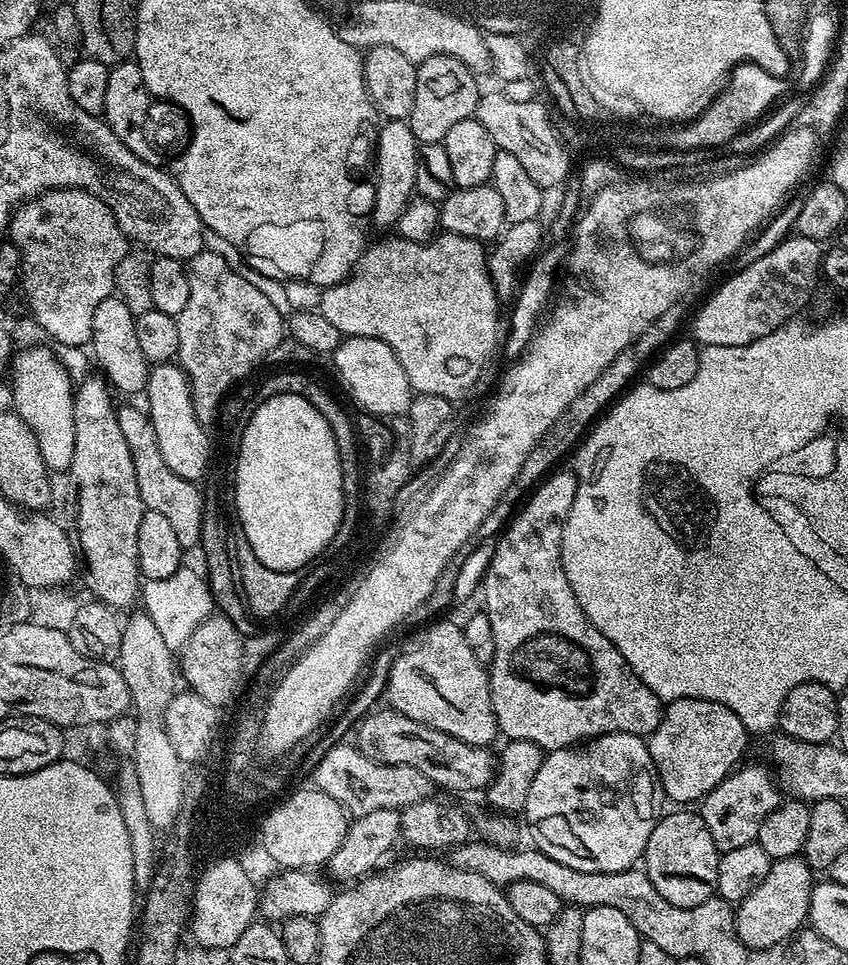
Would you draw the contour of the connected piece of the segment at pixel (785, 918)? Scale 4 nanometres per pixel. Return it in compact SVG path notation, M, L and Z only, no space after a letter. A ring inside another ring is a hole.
M803 855L791 856L774 860L766 878L745 898L739 901L735 909L736 936L748 948L772 948L775 944L783 944L795 937L796 933L805 927L808 919L808 907L810 906L810 894L814 883L814 869L804 861Z

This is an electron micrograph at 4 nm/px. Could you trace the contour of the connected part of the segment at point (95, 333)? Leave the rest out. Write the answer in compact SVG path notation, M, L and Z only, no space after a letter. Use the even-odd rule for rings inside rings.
M113 294L98 302L98 310L94 310L92 323L92 339L90 349L96 355L96 364L105 380L117 393L140 392L148 387L148 373L150 365L148 359L142 354L134 331L135 314L122 302L120 297Z

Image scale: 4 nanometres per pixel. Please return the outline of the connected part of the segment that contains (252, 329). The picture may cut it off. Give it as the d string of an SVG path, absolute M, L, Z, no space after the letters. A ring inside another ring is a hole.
M207 251L194 254L186 261L186 271L190 282L190 299L182 314L178 314L178 363L188 377L188 391L192 402L192 412L196 421L205 426L216 416L224 395L259 362L268 356L286 336L286 320L262 291L252 283L246 282L237 271L226 264L226 259Z

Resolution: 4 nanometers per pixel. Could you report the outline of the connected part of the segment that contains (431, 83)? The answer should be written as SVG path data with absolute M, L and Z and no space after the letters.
M431 56L416 65L414 106L407 122L420 144L441 143L456 123L475 117L476 104L482 95L482 88L476 85L475 79L472 69L456 56Z

